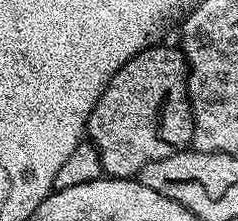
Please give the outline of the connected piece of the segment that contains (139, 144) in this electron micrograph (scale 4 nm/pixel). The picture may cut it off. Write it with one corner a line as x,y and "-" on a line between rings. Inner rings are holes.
151,45
136,53
120,69
116,77
108,81
100,101
86,118
86,135
100,153
100,165
111,179
133,179
148,161
160,161
160,157
172,157
172,153
187,150
192,144
192,109
186,88
186,57
177,46

